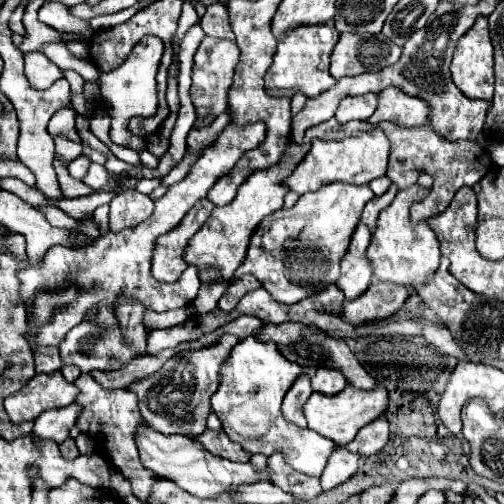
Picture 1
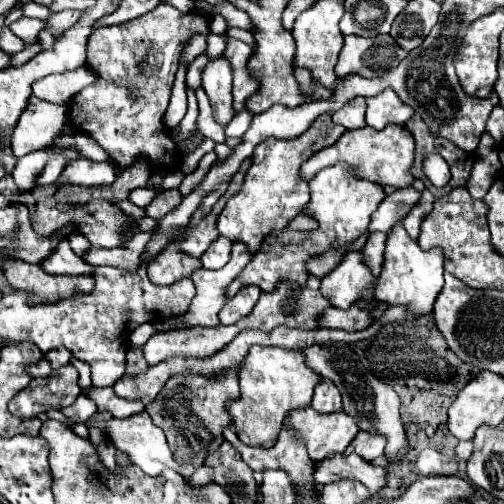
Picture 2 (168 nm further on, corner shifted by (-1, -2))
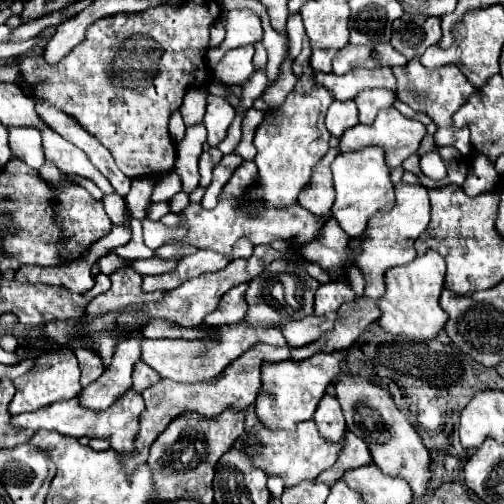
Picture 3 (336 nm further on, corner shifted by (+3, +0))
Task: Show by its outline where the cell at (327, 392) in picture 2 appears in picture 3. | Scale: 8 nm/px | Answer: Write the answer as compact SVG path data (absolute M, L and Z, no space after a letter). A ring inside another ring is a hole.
M330 394L322 396L322 400L318 402L318 408L314 412L314 422L326 440L338 442L342 438L346 424L344 424L342 408L334 396L330 396Z

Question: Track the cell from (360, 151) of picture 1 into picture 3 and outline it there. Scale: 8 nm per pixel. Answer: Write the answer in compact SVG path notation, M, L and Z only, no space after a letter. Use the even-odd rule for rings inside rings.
M388 108L388 110L382 110L378 112L376 116L376 122L370 124L370 126L354 126L354 128L348 128L340 142L338 142L338 152L356 152L356 150L362 150L366 146L378 146L378 148L384 148L384 154L386 154L386 164L388 168L396 168L400 166L408 156L412 156L416 150L418 150L418 144L420 140L424 138L426 134L426 128L424 124L416 122L416 120L408 120L404 118L396 108Z

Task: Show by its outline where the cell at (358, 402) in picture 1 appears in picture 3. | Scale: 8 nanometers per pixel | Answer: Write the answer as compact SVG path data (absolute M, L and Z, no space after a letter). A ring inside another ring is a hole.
M304 420L302 424L298 424L294 430L264 430L262 426L256 428L256 440L266 444L264 448L254 448L248 446L246 450L252 454L252 462L256 468L264 470L266 474L278 474L284 478L286 486L294 486L300 484L306 478L316 478L322 470L330 468L336 458L338 458L338 448L342 448L342 440L340 442L328 442L322 440L314 420Z

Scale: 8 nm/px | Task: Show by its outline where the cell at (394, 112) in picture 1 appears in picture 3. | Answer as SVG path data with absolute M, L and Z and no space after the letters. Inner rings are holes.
M364 90L354 98L358 106L360 124L372 124L378 110L392 108L396 102L396 94L390 90Z

